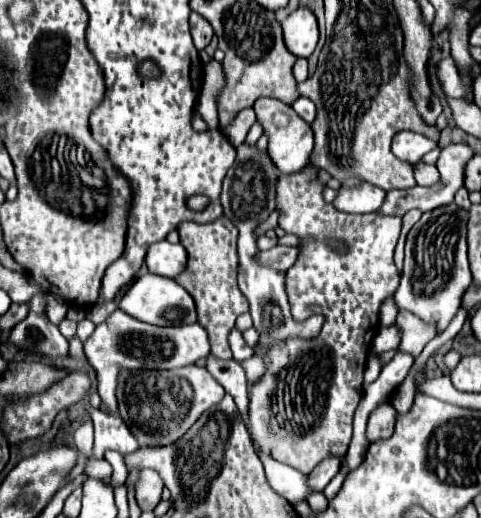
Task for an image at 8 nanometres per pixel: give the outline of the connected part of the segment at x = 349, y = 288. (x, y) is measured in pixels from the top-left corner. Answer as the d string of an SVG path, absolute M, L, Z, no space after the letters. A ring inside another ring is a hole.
M310 164L308 168L304 168L302 172L298 174L292 174L292 176L284 176L280 174L280 180L278 180L278 210L280 210L280 220L278 220L278 226L288 232L288 234L296 234L300 238L300 254L298 254L298 260L296 264L286 272L286 290L288 290L288 300L290 300L290 306L292 306L292 318L296 322L304 322L308 316L312 314L322 314L324 316L324 326L320 330L320 334L314 338L314 340L304 340L304 338L288 338L286 342L278 342L278 346L268 346L266 348L266 374L262 376L262 382L256 382L254 386L250 386L250 406L248 406L248 420L250 420L250 428L252 428L252 440L256 442L256 446L272 456L274 460L282 462L282 464L288 464L292 468L298 468L300 472L304 474L310 474L314 470L314 466L318 466L318 462L322 462L326 456L344 456L346 454L346 448L350 444L350 436L352 436L352 416L354 416L354 410L360 402L360 396L362 396L362 376L364 376L364 368L366 368L366 360L368 360L368 354L370 354L370 348L372 348L372 340L378 332L378 326L380 326L380 306L386 298L390 298L394 294L394 290L398 288L398 270L394 266L394 260L392 260L392 254L394 254L394 248L396 248L396 242L398 242L398 236L400 236L400 224L402 220L396 218L396 216L380 216L380 214L344 214L344 212L338 212L334 206L326 204L322 200L322 188L324 184L320 184L316 180L316 168ZM328 238L336 238L336 240L342 240L350 246L348 254L336 254L334 250L330 250L326 246L326 240Z

